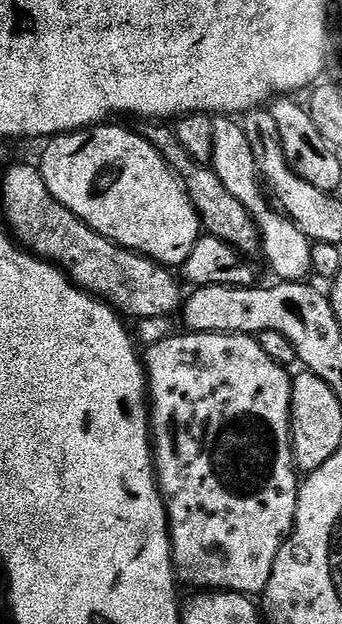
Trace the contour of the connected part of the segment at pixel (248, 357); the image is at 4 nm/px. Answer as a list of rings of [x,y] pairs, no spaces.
[[[179,331],[166,341],[157,342],[156,345],[148,345],[145,349],[145,372],[147,375],[147,391],[149,394],[149,416],[151,419],[151,432],[153,434],[153,456],[155,458],[155,476],[159,483],[159,491],[163,494],[163,504],[167,507],[167,516],[171,527],[171,552],[175,555],[175,567],[180,582],[188,581],[199,591],[226,591],[229,593],[242,593],[244,595],[261,595],[267,590],[269,575],[273,571],[273,563],[277,559],[279,549],[287,540],[292,529],[295,528],[295,512],[299,502],[300,474],[295,464],[295,452],[291,450],[291,382],[292,374],[284,366],[273,363],[265,351],[261,351],[258,340],[254,336],[245,333],[193,333]]]

